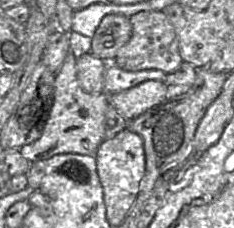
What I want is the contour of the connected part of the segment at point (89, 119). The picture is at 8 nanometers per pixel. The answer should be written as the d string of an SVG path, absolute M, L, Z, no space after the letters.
M69 51L63 64L55 74L54 100L47 120L39 129L40 137L23 145L19 152L30 163L45 161L55 155L74 153L94 155L104 139L105 112L110 106L105 93L89 94L78 83L77 58Z

